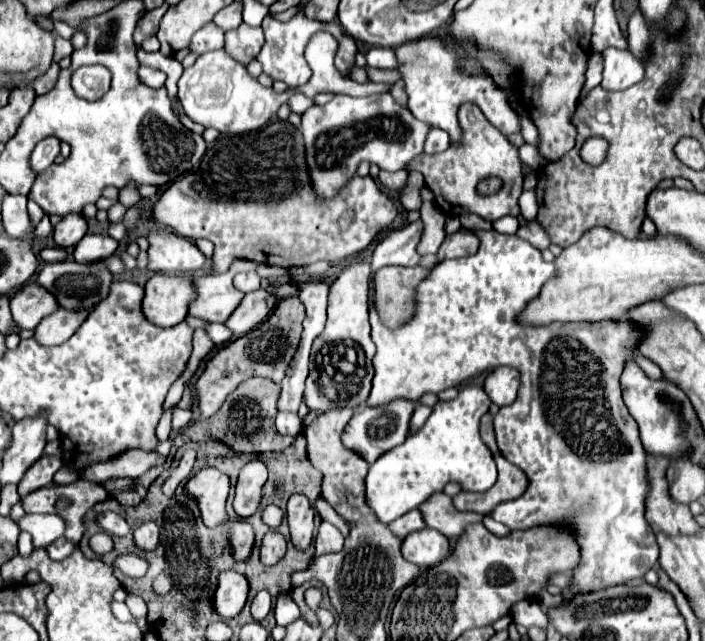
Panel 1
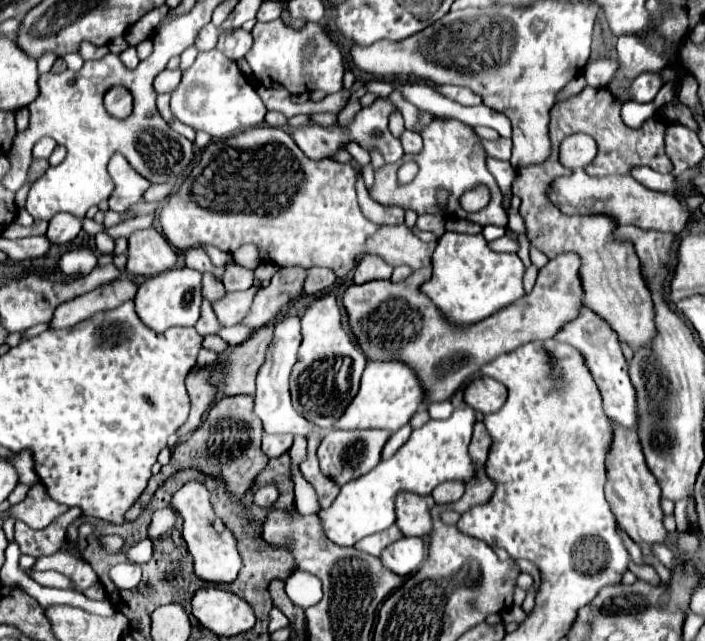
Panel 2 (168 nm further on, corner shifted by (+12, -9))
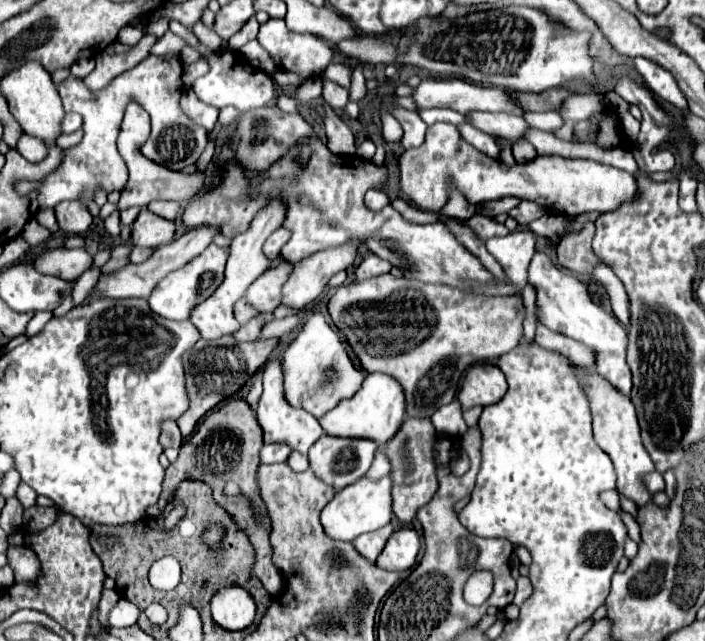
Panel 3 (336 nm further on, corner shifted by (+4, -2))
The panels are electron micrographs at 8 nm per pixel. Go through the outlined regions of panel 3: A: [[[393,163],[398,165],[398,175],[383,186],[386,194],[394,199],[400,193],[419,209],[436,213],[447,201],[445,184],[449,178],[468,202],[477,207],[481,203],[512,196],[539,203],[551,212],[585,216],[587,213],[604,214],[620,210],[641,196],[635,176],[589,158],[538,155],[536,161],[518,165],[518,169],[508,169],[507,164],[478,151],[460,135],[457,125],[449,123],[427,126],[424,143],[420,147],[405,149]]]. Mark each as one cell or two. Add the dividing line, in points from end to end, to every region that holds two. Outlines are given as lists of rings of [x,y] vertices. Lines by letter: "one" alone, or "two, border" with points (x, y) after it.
A: one

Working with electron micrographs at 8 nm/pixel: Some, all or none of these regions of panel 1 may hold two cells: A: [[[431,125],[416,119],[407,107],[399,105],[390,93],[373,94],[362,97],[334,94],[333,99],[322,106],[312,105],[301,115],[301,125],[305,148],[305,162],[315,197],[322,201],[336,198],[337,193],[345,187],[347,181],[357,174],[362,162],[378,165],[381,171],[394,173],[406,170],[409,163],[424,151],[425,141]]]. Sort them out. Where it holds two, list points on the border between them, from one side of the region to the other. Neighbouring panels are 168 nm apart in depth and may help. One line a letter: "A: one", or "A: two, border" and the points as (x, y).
A: one

